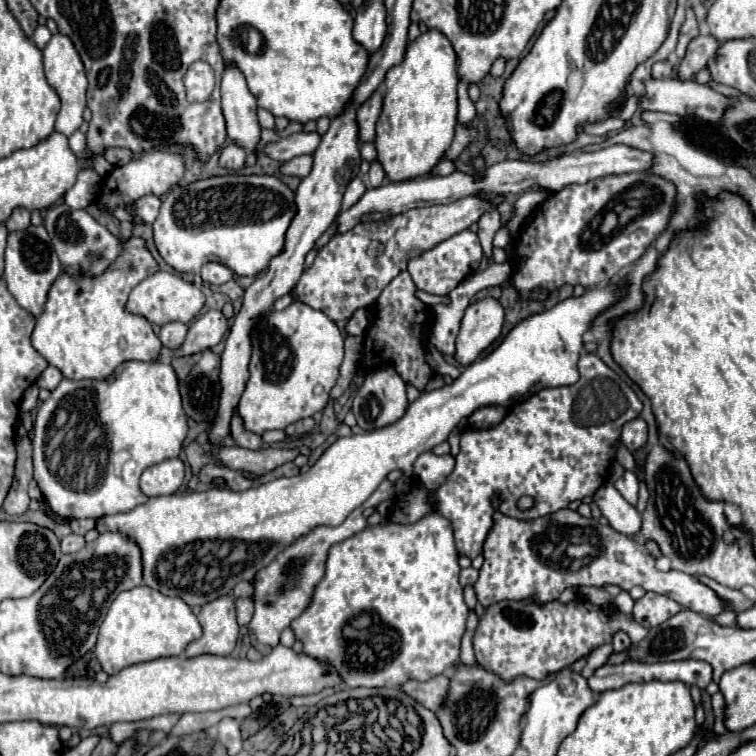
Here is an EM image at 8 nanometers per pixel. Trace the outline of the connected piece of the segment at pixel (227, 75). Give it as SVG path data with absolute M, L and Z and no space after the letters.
M226 66L220 84L222 110L228 136L248 152L256 152L260 142L260 124L256 118L256 98L246 86L244 74L236 66Z

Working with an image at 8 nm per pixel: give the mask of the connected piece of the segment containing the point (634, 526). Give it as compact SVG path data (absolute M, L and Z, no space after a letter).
M610 482L600 486L600 490L596 490L596 494L592 498L598 504L602 516L606 516L606 520L610 522L610 526L614 530L618 530L626 536L632 536L640 530L640 526L642 526L640 512L632 504L628 504Z

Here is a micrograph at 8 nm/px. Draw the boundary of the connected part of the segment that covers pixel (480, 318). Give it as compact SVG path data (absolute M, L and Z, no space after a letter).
M484 298L466 308L454 354L460 366L470 366L478 358L478 354L500 336L502 322L504 310L494 298Z

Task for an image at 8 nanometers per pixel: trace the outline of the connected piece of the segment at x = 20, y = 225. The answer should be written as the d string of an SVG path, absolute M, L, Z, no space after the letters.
M16 208L16 210L10 214L8 222L6 222L6 228L8 228L10 232L14 232L14 230L24 230L24 228L28 228L28 226L30 226L30 212L24 210L24 208Z

